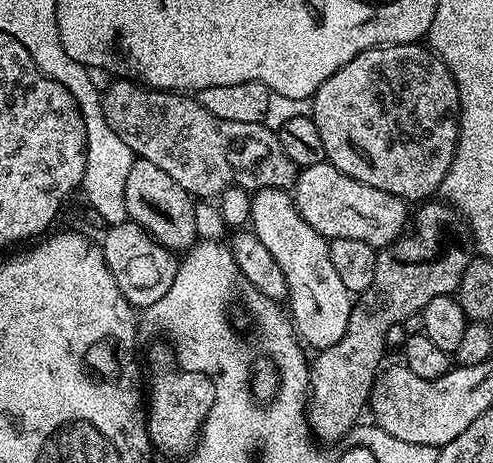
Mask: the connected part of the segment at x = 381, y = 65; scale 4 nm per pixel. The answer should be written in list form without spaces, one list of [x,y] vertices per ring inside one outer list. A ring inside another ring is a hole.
[[[417,42],[368,48],[330,74],[310,97],[311,104],[310,115],[314,126],[318,126],[318,134],[322,134],[326,160],[342,174],[405,202],[424,202],[439,193],[442,178],[446,178],[456,153],[460,95],[456,79],[431,47]]]

